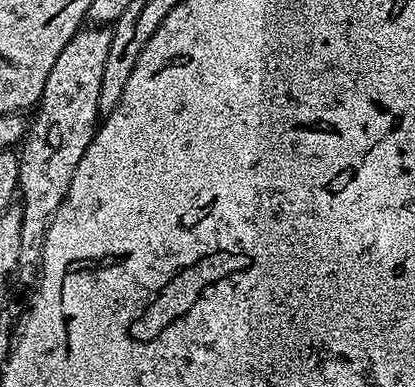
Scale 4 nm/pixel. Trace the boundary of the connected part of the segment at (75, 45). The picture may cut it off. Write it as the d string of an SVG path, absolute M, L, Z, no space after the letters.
M83 26L78 33L60 50L60 58L48 73L48 82L44 82L42 97L38 99L34 121L29 121L26 135L20 144L20 178L18 190L22 205L22 225L20 226L20 262L18 272L26 280L37 281L42 267L42 247L48 226L64 198L68 194L68 186L72 186L72 174L76 174L76 166L80 166L80 158L84 158L84 150L92 142L100 123L100 81L104 79L104 61L108 59L108 49L112 47L113 27Z

